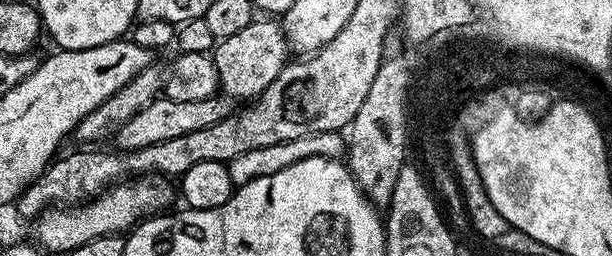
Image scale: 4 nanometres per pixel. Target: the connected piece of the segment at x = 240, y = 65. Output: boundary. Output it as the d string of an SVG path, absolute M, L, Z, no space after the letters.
M255 18L248 26L244 26L244 30L221 41L212 53L218 87L235 101L253 101L282 73L288 63L286 33L282 31L281 23L274 21L273 24L270 20L273 19Z

